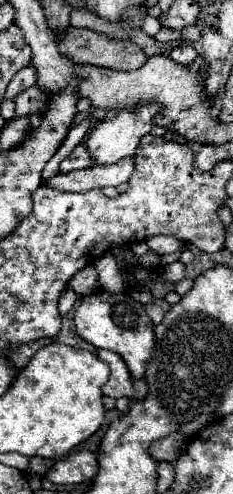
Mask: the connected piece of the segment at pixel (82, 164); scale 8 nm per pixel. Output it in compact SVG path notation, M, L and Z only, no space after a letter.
M78 144L70 152L70 156L60 162L60 174L68 174L68 172L74 172L74 170L80 170L80 168L88 168L88 166L90 166L90 156L88 156L86 148L82 144Z

